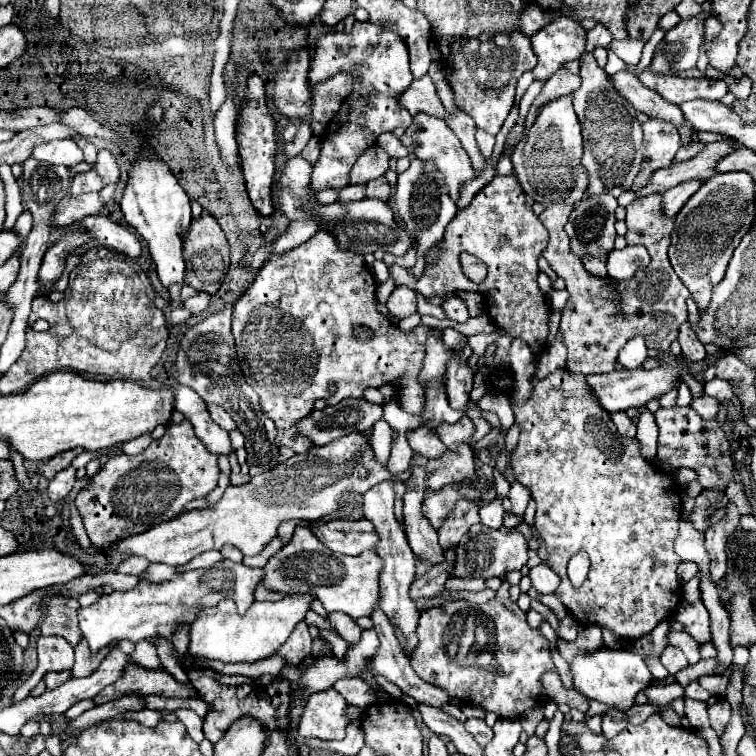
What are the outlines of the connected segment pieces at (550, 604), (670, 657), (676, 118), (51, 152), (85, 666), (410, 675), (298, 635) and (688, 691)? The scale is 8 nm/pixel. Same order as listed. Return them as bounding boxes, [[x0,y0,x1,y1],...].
[[529,588,567,621],[660,645,689,675],[611,71,685,129],[33,139,83,167],[73,639,109,677],[371,609,451,707],[279,623,311,665],[685,681,711,701]]

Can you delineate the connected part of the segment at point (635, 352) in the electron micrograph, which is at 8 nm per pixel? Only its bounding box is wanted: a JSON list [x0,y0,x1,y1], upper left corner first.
[617,337,647,369]

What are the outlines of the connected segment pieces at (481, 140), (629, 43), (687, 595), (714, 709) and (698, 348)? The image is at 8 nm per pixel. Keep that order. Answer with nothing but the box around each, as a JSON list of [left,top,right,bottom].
[[475,129,495,159],[609,39,643,65],[682,571,701,603],[709,699,731,737],[679,321,705,363]]

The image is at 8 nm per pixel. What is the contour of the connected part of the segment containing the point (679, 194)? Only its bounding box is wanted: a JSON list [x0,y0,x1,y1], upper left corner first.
[661,181,703,217]

